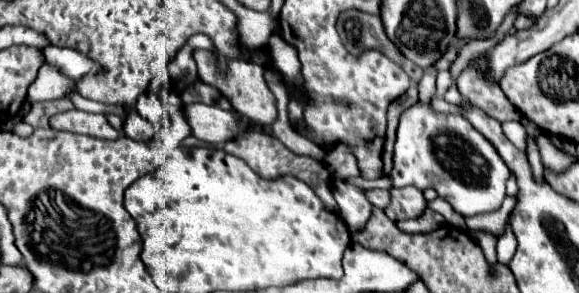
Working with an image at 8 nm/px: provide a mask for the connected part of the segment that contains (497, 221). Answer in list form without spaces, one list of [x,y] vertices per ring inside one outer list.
[[[506,197],[502,207],[496,209],[494,213],[466,217],[465,223],[468,231],[486,231],[486,233],[490,233],[494,237],[502,237],[506,233],[506,219],[508,219],[508,215],[510,215],[514,205],[516,205],[516,199],[514,197]]]

